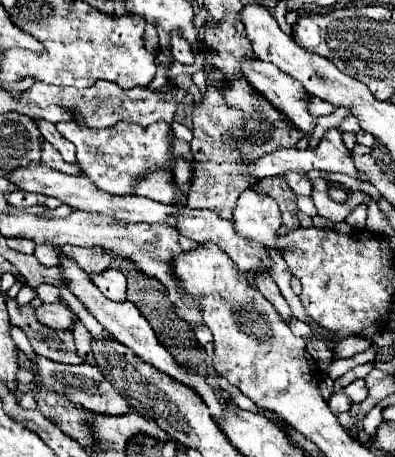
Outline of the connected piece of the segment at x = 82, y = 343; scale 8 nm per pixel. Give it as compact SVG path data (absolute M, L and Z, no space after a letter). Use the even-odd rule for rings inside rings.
M81 321L75 323L75 331L73 331L73 337L75 337L75 347L77 347L77 355L81 355L85 359L87 365L95 365L95 357L91 353L91 335L89 331L83 327Z

